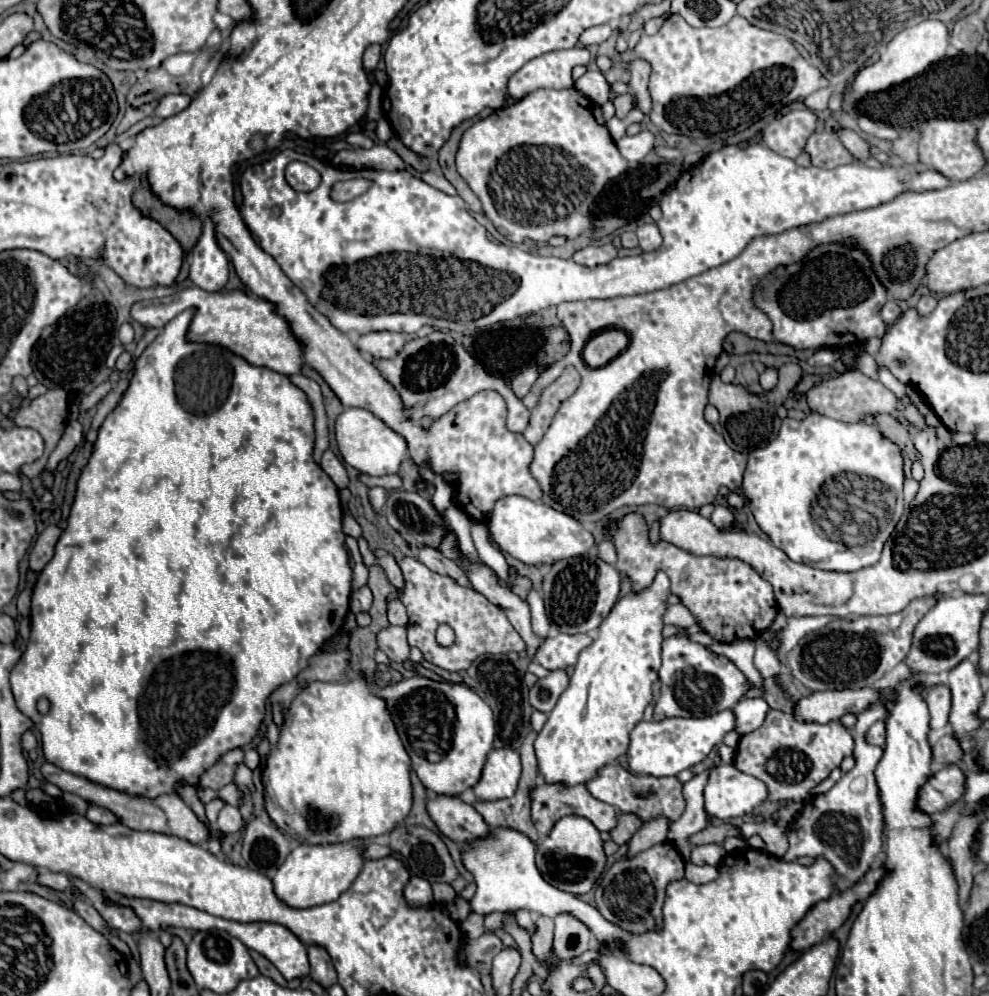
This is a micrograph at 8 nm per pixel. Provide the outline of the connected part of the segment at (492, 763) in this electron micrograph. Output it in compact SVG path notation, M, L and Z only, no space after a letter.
M509 747L493 749L487 755L487 763L483 767L481 779L473 787L473 791L481 801L511 797L517 789L519 775L521 775L519 753Z

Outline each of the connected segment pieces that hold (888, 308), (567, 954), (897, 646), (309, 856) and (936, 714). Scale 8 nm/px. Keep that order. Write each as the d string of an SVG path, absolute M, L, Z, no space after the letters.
M887 301L883 305L883 309L881 309L881 317L883 317L885 323L893 323L899 315L901 315L901 309L899 309L899 305L895 301Z
M559 913L555 917L555 953L563 961L571 961L573 957L581 955L589 949L591 929L583 925L577 917L571 917L571 913Z
M915 599L901 613L885 617L855 617L853 621L833 621L823 631L807 635L787 653L787 667L797 681L811 691L861 689L875 685L885 671L899 665L913 641L919 619L931 609L933 599Z
M353 839L339 845L297 845L273 877L277 897L289 907L297 909L307 909L335 901L343 891L349 889L355 877L363 871L365 849L365 839Z
M935 685L927 689L925 701L929 705L931 715L931 729L941 729L947 725L949 711L951 711L951 691L947 685Z

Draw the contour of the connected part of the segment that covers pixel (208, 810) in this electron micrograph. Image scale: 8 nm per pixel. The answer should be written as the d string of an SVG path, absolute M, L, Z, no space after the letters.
M214 799L205 805L205 815L209 822L216 821L220 809L223 808L225 802L221 799Z

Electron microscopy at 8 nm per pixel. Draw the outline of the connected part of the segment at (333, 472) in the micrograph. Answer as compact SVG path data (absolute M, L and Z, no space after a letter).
M325 451L323 453L323 459L321 459L321 469L331 477L331 481L335 483L335 487L341 491L349 485L349 479L347 479L347 471L345 467L341 465L341 461L331 453L331 451Z

